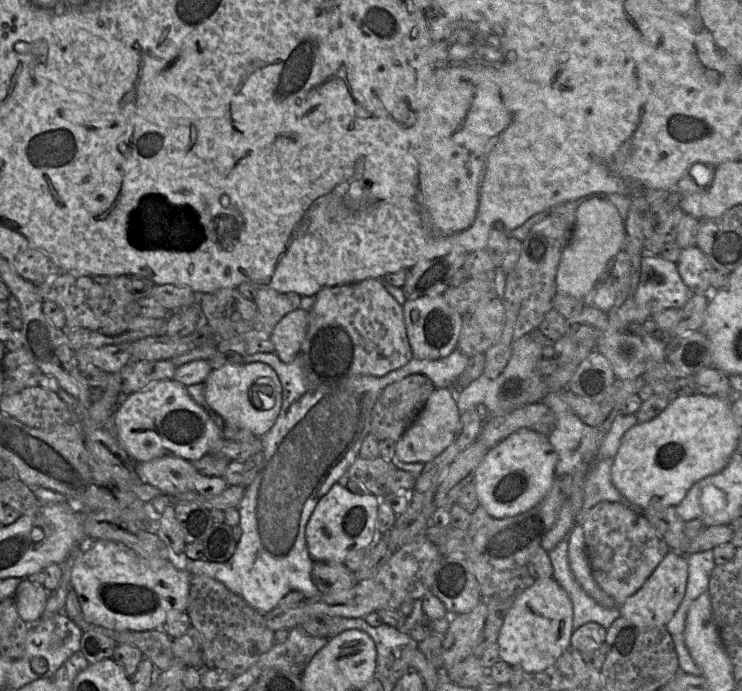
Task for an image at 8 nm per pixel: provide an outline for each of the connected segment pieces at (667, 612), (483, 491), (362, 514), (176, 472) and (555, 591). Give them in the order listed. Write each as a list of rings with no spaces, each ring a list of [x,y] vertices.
[[[669,551],[661,560],[653,573],[645,581],[642,587],[633,595],[628,597],[622,605],[618,605],[620,615],[638,626],[661,627],[666,626],[678,609],[686,591],[688,578],[688,561],[685,555],[679,555]]]
[[[522,428],[490,448],[474,474],[480,505],[494,518],[513,517],[536,506],[555,481],[557,453],[549,437]]]
[[[335,483],[320,499],[306,526],[308,551],[314,561],[344,563],[356,551],[370,548],[377,539],[377,518],[380,499],[369,493],[356,495]]]
[[[174,456],[137,462],[135,471],[143,483],[157,488],[167,496],[186,491],[195,491],[204,496],[217,496],[228,487],[223,477],[201,475],[191,462]]]
[[[538,578],[516,600],[500,630],[497,644],[500,660],[526,672],[541,672],[570,647],[573,633],[573,604],[554,579]]]

